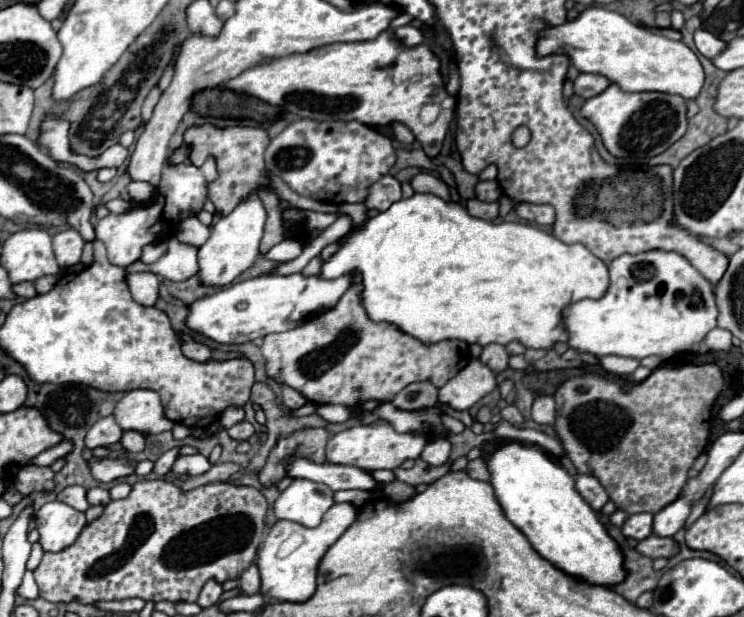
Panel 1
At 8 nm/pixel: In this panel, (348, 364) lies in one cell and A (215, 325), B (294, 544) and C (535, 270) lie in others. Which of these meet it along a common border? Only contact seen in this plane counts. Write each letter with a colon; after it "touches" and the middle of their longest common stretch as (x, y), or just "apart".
A: touches (309, 315)
B: apart
C: touches (402, 330)

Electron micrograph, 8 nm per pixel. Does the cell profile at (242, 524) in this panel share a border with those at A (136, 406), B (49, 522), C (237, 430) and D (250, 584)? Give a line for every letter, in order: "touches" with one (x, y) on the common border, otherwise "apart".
A: apart
B: touches (70, 544)
C: apart
D: touches (245, 569)

